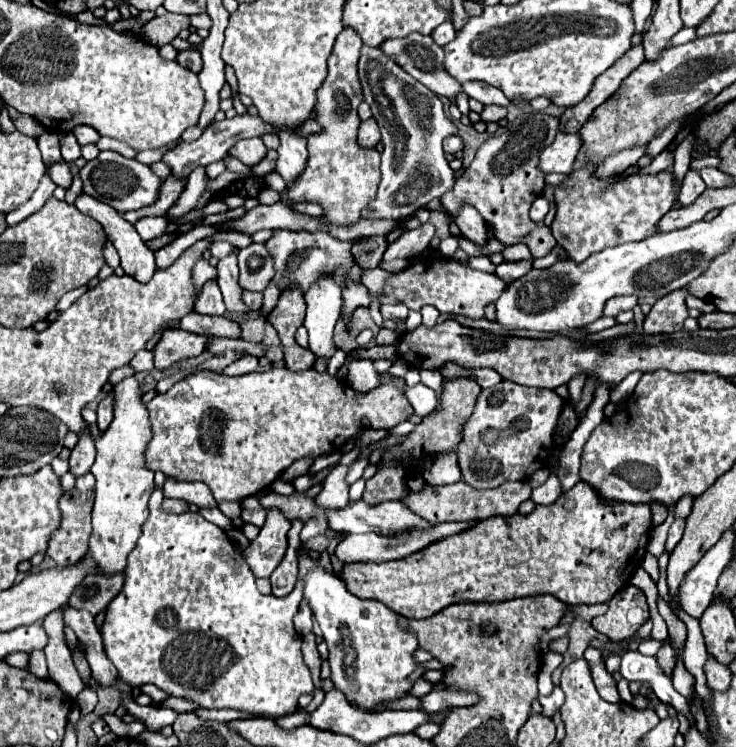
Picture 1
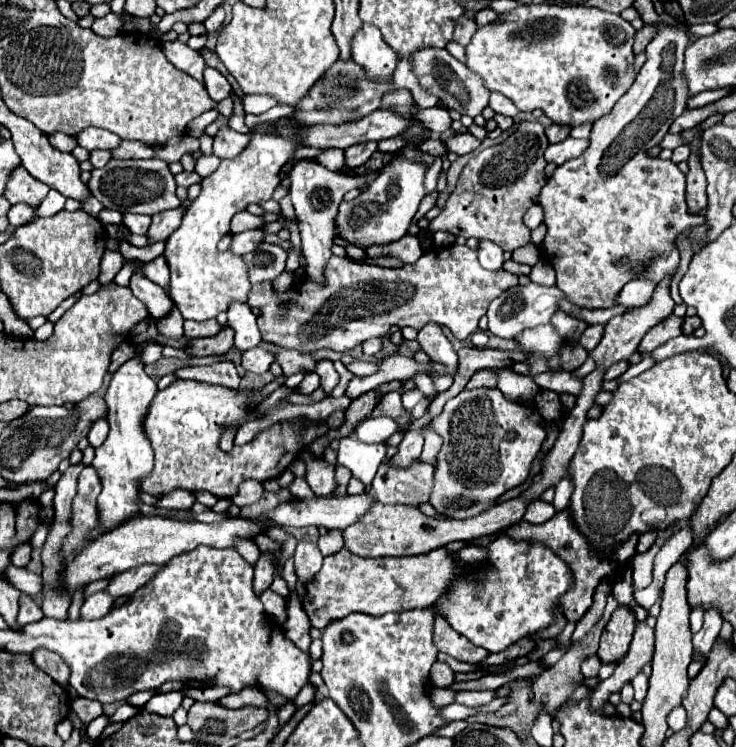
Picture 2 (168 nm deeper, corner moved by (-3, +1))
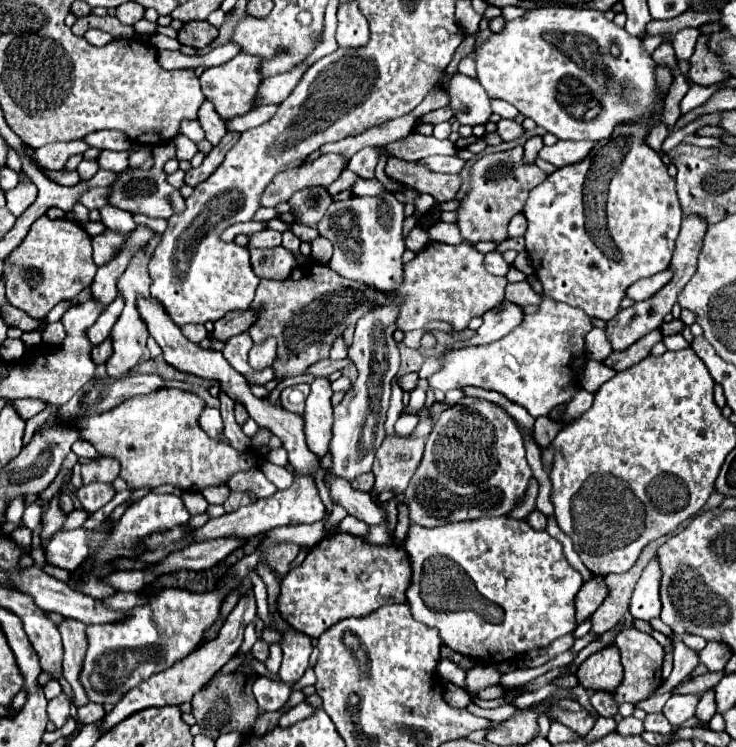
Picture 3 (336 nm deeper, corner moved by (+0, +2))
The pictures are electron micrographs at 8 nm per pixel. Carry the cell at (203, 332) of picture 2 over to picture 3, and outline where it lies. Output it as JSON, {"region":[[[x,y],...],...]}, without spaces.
{"region":[[[182,325],[180,329],[192,343],[200,343],[202,339],[208,337],[208,331],[206,331],[204,325]]]}

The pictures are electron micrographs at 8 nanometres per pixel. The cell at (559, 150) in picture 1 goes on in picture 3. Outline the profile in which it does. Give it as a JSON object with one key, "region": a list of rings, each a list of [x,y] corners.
{"region":[[[558,141],[552,147],[542,147],[538,157],[552,163],[554,167],[564,167],[582,161],[592,147],[594,141]]]}

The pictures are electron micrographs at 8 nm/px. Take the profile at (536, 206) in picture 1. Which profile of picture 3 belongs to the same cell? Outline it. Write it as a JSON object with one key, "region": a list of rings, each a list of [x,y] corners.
{"region":[[[516,213],[508,225],[508,235],[510,237],[522,237],[528,229],[528,221],[524,219],[524,213]]]}

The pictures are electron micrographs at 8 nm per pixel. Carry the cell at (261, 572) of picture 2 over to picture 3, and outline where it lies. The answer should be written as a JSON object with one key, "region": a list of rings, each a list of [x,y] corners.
{"region":[[[246,591],[238,605],[232,609],[232,613],[226,617],[220,633],[216,639],[204,643],[196,653],[192,653],[192,657],[186,657],[184,661],[180,661],[180,665],[174,665],[174,669],[166,669],[164,673],[156,673],[156,677],[150,677],[148,681],[140,683],[136,689],[128,691],[120,703],[116,703],[116,707],[106,715],[104,723],[102,723],[102,729],[108,731],[112,729],[114,725],[118,725],[122,719],[130,717],[132,713],[136,711],[142,711],[142,709],[148,709],[148,707],[166,707],[166,705],[182,705],[186,701],[190,701],[194,697],[194,693],[198,693],[210,679],[212,675],[222,667],[226,665],[234,653],[240,649],[242,641],[244,641],[244,629],[248,623],[254,623],[256,627],[256,633],[258,636],[257,642],[253,645],[251,651],[253,656],[261,662],[265,662],[269,657],[269,646],[262,641],[261,633],[264,628],[264,622],[257,617],[256,597],[254,597],[254,591]]]}

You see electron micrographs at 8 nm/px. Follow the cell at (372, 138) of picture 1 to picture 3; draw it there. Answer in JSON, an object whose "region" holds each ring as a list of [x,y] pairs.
{"region":[[[320,155],[316,161],[300,165],[296,169],[288,169],[278,173],[272,179],[272,185],[264,191],[260,201],[262,207],[276,207],[282,201],[288,201],[296,189],[304,189],[310,185],[330,185],[334,183],[340,173],[346,169],[348,161],[344,155]]]}

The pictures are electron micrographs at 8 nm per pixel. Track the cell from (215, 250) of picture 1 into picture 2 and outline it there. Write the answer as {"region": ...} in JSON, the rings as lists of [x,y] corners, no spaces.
{"region":[[[247,230],[241,234],[233,236],[233,244],[231,244],[231,252],[235,254],[247,254],[251,250],[255,250],[265,238],[263,230]]]}

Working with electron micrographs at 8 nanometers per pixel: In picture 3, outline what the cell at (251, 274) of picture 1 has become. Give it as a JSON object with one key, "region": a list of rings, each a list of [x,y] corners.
{"region":[[[282,245],[270,249],[250,249],[252,255],[252,269],[258,277],[266,279],[282,279],[292,273],[292,251],[284,249]]]}

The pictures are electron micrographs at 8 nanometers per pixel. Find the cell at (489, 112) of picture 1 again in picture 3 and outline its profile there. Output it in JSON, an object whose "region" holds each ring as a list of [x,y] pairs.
{"region":[[[500,119],[496,133],[498,133],[504,141],[512,141],[512,139],[518,139],[518,137],[524,133],[524,127],[518,125],[518,123],[512,121],[512,119]]]}

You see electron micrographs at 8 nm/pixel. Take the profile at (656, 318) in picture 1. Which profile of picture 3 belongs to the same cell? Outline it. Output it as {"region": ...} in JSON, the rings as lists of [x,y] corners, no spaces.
{"region":[[[654,329],[652,333],[644,335],[640,341],[636,341],[636,345],[632,345],[632,349],[626,349],[626,351],[612,351],[606,359],[604,359],[604,365],[612,367],[614,371],[624,371],[636,363],[640,363],[644,357],[650,355],[650,349],[652,345],[656,345],[658,341],[662,341],[662,333],[660,329]]]}

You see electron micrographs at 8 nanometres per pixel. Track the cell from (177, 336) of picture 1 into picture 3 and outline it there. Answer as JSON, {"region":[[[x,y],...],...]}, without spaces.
{"region":[[[250,309],[240,311],[240,313],[228,313],[222,319],[216,321],[216,329],[212,331],[212,339],[218,341],[228,341],[230,337],[248,331],[248,327],[254,323],[254,313]]]}

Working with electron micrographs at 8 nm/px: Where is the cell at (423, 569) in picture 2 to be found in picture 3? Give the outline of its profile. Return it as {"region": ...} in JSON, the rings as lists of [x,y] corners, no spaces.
{"region":[[[334,533],[324,537],[318,545],[310,549],[304,563],[292,569],[282,579],[282,591],[280,591],[280,613],[282,617],[298,631],[302,631],[308,637],[320,637],[328,627],[334,623],[346,619],[346,617],[366,617],[372,611],[390,605],[390,603],[406,603],[406,591],[412,581],[412,563],[408,553],[402,547],[394,545],[382,545],[372,547],[360,537],[348,535],[348,533]]]}

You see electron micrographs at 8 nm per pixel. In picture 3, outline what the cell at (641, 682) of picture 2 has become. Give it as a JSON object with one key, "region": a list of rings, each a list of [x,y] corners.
{"region":[[[670,692],[657,695],[648,699],[644,699],[644,701],[640,701],[640,703],[636,703],[636,707],[640,707],[640,709],[646,711],[646,713],[656,713],[656,712],[662,712],[662,709],[666,703],[666,701],[669,699]]]}

